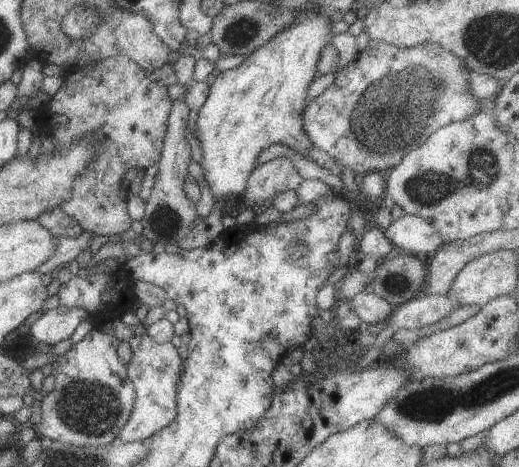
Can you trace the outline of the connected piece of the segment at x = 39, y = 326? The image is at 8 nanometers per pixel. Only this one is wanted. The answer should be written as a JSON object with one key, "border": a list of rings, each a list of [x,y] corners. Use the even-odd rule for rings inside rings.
{"border":[[[63,305],[48,310],[30,328],[30,335],[38,343],[53,346],[72,338],[81,321],[91,319],[86,309],[68,309]]]}

